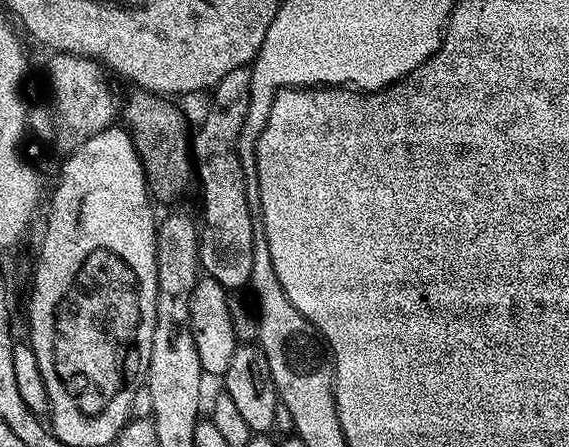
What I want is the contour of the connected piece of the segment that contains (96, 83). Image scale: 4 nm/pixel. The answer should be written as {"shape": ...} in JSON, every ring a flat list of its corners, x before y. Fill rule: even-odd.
{"shape":[[55,52,52,57,47,64,47,84,51,87,51,105,47,112,55,119,51,124,55,131,51,144,62,154,70,154,93,138,93,134,112,127,120,119,121,99,111,85,108,69,99,61,68,52]]}

